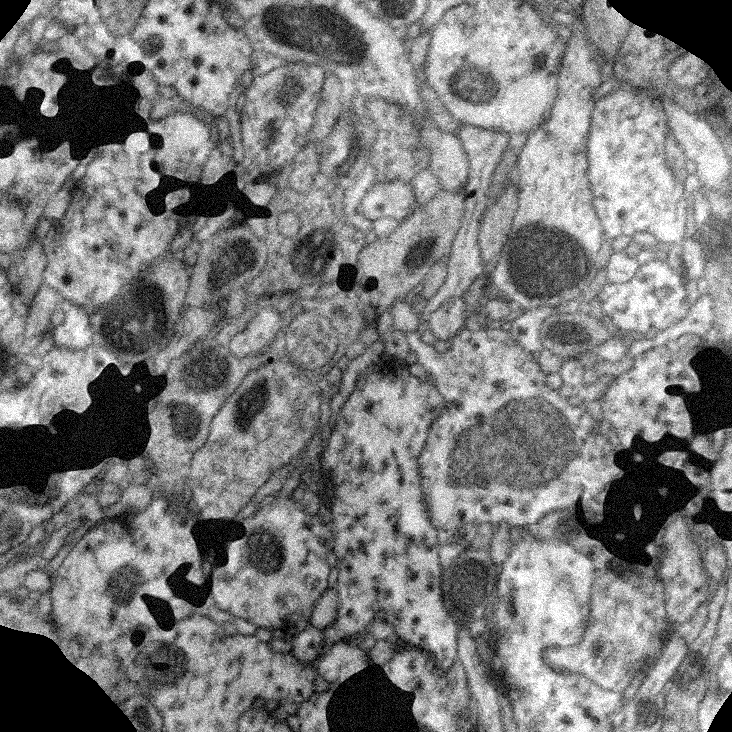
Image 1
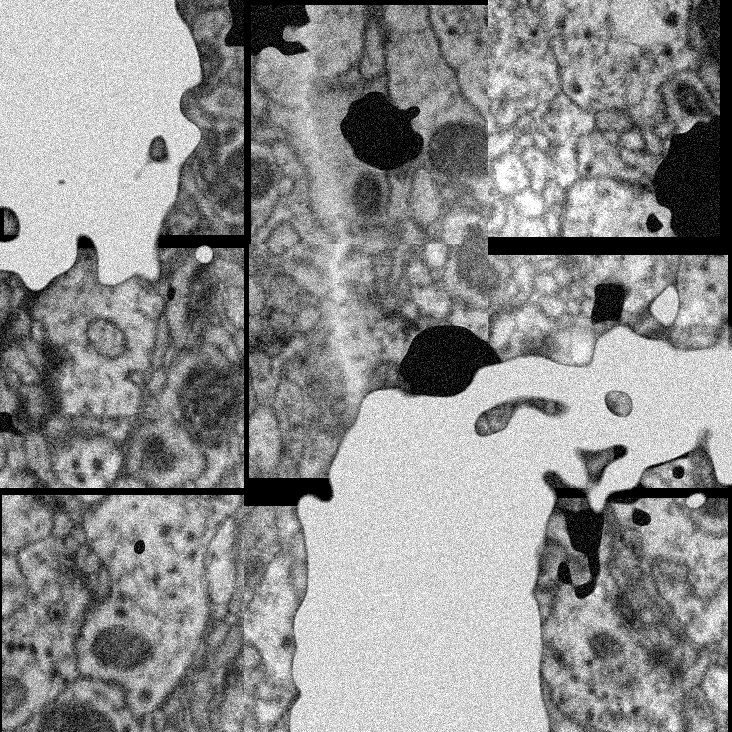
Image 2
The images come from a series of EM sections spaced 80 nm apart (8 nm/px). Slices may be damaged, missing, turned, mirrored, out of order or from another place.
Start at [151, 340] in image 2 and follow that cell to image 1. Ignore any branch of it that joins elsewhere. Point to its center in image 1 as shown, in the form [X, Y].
[120, 217]

